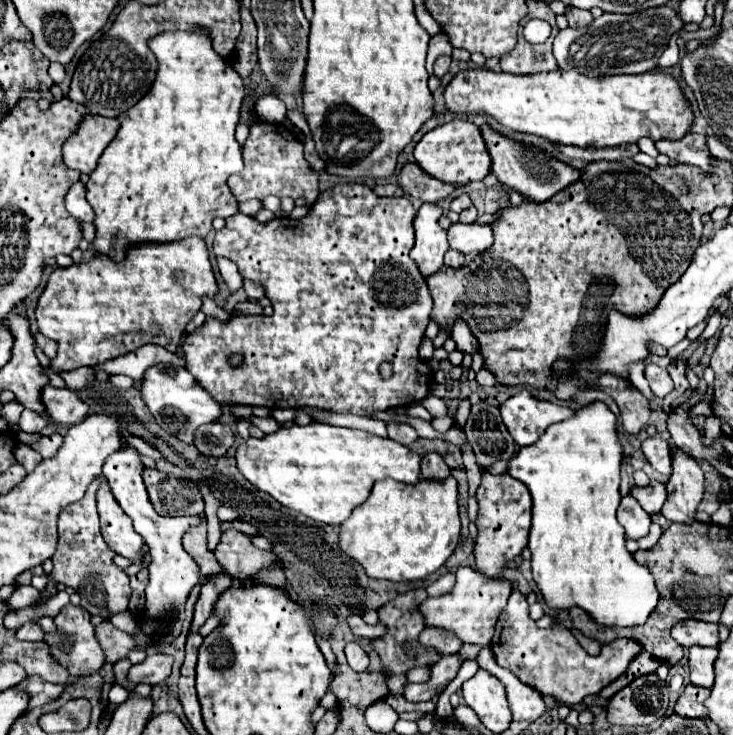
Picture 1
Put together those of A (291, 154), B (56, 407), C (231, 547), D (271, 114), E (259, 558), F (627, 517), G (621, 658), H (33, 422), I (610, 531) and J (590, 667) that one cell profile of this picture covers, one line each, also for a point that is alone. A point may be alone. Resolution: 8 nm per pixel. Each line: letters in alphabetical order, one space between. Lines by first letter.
A
B
C E
D
F
G J
H
I

